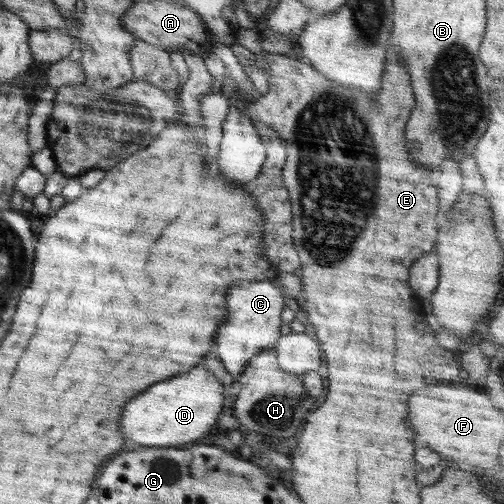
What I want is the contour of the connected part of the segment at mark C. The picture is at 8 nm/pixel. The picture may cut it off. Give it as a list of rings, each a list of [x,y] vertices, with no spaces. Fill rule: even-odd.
[[[254,281],[242,286],[232,286],[232,296],[228,292],[226,302],[227,315],[225,321],[217,328],[214,347],[217,348],[217,358],[223,362],[224,368],[232,374],[236,382],[246,363],[259,352],[274,349],[281,337],[285,292],[276,281]]]

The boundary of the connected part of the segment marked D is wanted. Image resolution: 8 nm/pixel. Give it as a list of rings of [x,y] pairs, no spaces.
[[[192,368],[180,376],[172,376],[150,386],[146,392],[130,400],[122,414],[122,434],[127,444],[140,446],[180,447],[196,444],[213,428],[224,399],[224,387],[217,377],[208,374],[206,368]]]

